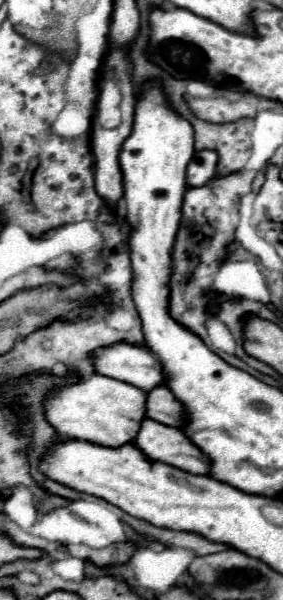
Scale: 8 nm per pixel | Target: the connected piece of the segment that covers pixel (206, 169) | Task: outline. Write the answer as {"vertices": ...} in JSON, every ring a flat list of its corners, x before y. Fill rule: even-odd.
{"vertices":[[203,149,203,153,195,153,187,167,187,183,193,187,199,187,199,185,205,185,209,179,213,179,215,161,219,161,219,157,215,157,211,149]]}

